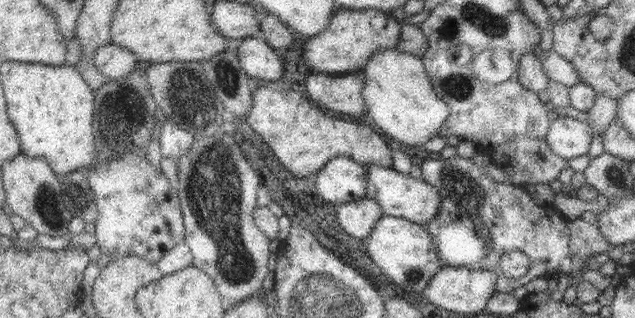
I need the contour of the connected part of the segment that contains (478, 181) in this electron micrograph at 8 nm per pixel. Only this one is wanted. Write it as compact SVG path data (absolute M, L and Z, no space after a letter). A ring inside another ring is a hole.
M454 155L449 159L430 159L424 161L422 167L422 180L438 190L442 195L442 204L437 217L426 224L428 232L437 246L438 256L444 265L451 267L466 267L470 270L489 270L499 275L496 283L498 292L514 292L519 286L528 284L530 280L548 277L550 273L569 272L574 276L587 269L587 261L582 260L570 248L570 227L565 218L551 204L538 204L524 186L494 182L486 175L484 167L475 164L469 158ZM511 250L521 250L530 259L530 268L524 276L510 278L504 274L500 259L503 254Z

